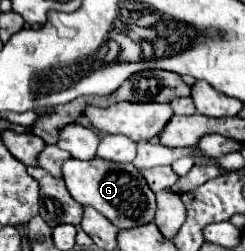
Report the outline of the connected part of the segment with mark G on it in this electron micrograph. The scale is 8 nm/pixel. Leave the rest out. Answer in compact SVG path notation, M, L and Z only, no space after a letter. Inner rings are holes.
M98 156L92 160L68 158L62 164L62 174L64 174L64 182L72 198L80 202L82 206L96 208L114 226L132 228L132 226L148 224L154 220L156 196L150 190L150 186L146 186L146 178L142 178L142 172L136 170L132 164L106 162Z

